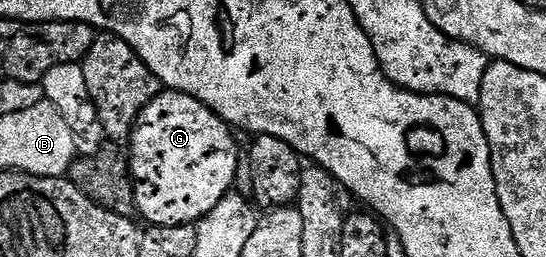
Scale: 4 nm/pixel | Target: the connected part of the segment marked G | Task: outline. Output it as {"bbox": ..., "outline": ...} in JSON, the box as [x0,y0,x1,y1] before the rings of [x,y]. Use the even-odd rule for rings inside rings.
{"bbox":[130,91,242,226],"outline":[[[161,91],[154,100],[142,111],[142,115],[136,121],[136,129],[132,132],[130,142],[130,160],[132,163],[132,179],[136,187],[136,212],[142,218],[148,220],[149,226],[153,225],[191,225],[199,223],[203,217],[210,215],[218,203],[233,192],[236,181],[236,172],[242,169],[242,149],[236,146],[233,130],[226,124],[216,112],[208,105],[202,104],[198,99],[194,99],[185,93],[175,91]]]}

